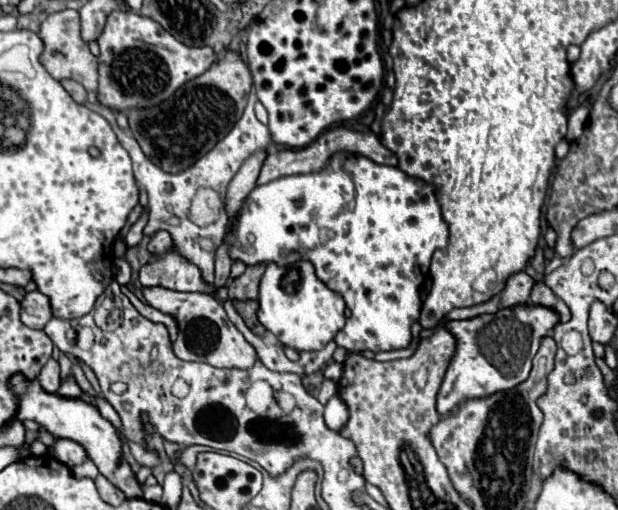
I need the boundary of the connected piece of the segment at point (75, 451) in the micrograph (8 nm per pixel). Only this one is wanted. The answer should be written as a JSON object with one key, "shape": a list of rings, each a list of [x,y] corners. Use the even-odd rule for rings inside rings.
{"shape":[[[56,439],[56,445],[52,447],[52,451],[54,451],[54,457],[60,459],[60,463],[64,463],[68,467],[74,467],[74,465],[88,461],[86,449],[70,439]]]}

